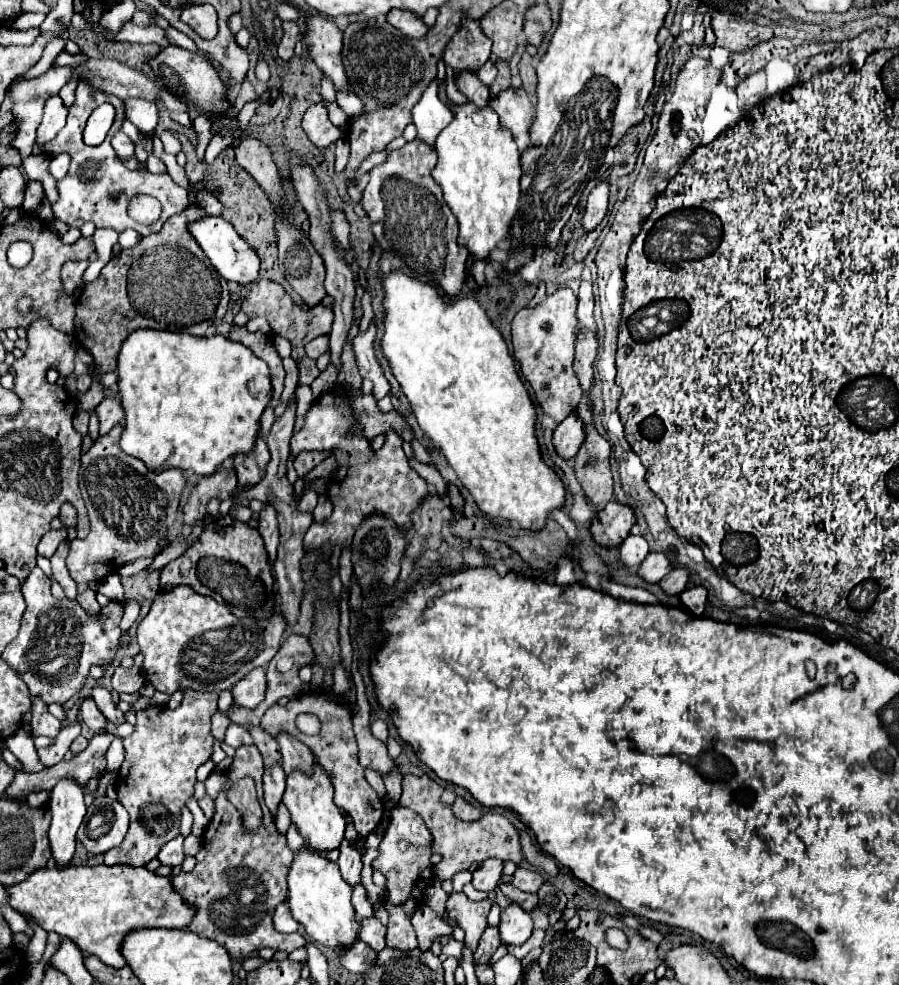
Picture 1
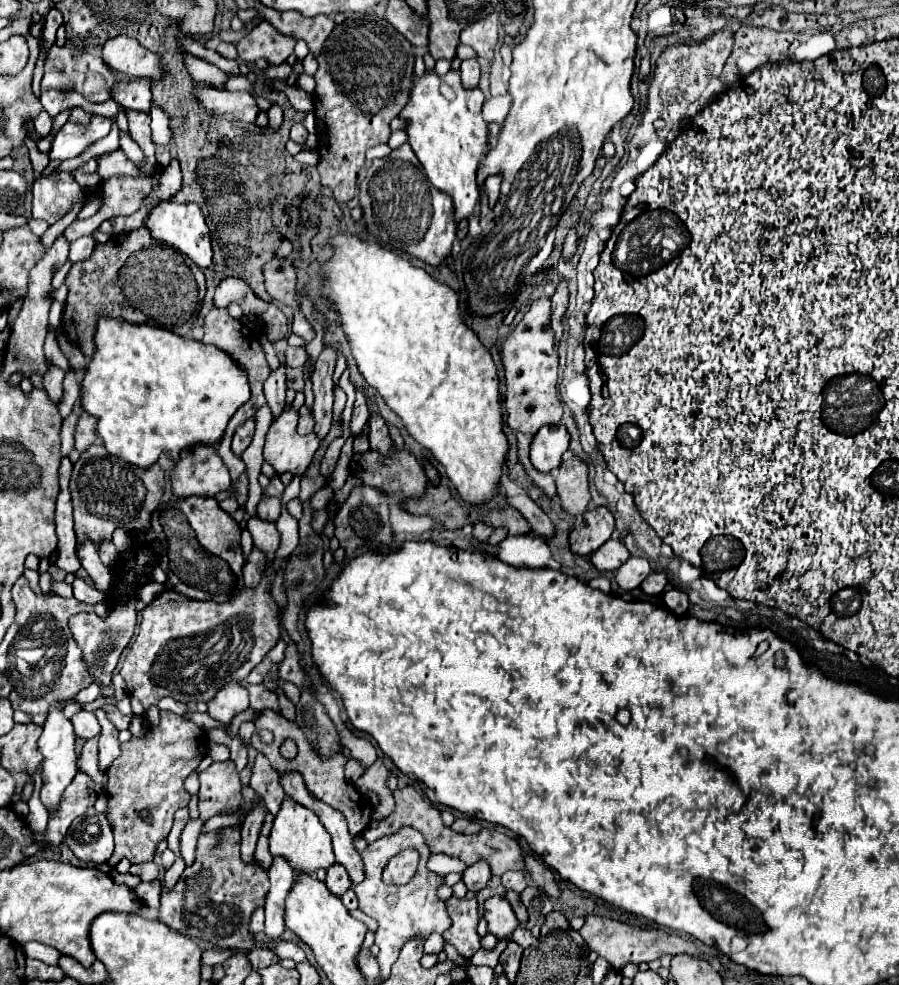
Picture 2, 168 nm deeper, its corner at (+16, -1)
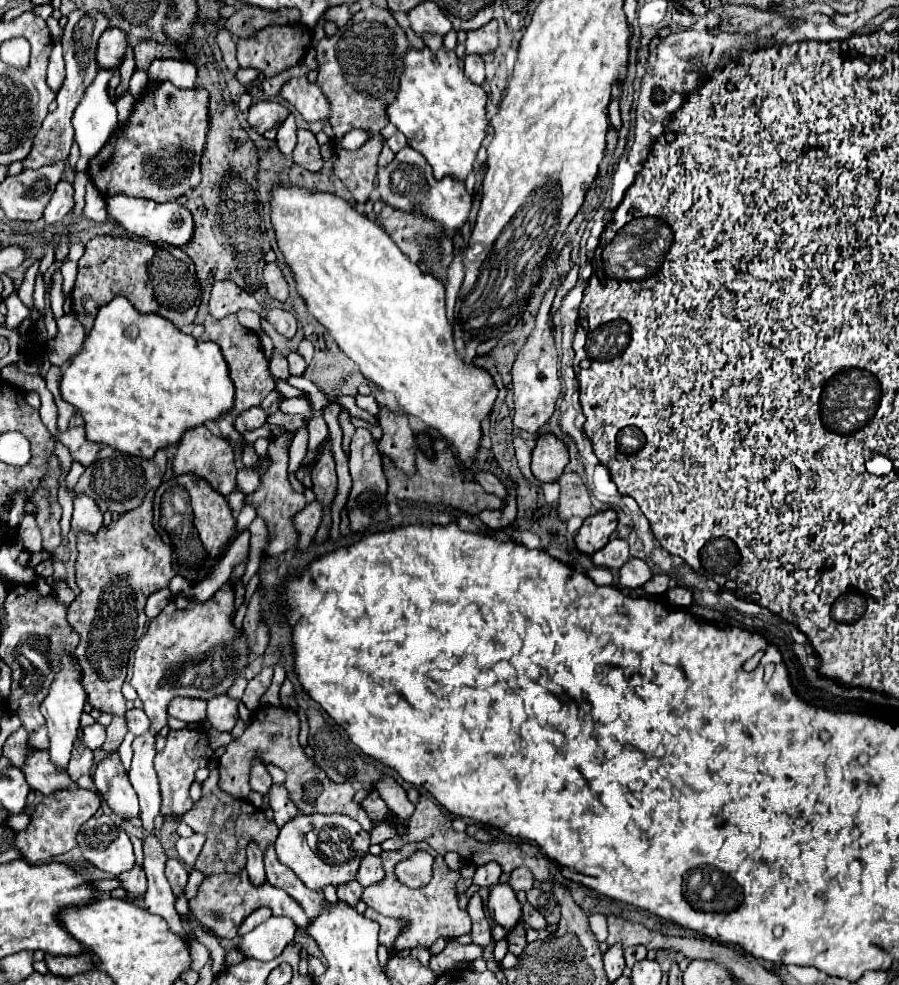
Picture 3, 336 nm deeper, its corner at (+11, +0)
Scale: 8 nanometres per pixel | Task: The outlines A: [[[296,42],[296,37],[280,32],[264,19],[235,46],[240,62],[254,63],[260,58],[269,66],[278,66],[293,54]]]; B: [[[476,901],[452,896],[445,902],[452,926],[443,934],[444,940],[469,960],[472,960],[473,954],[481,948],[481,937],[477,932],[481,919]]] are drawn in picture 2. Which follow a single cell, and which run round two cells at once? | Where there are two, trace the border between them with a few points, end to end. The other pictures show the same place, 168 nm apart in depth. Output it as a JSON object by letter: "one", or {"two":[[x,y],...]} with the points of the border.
{"A":"one","B":"one"}

